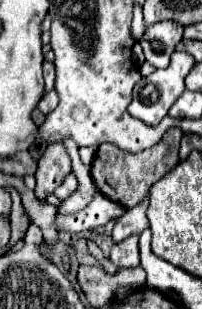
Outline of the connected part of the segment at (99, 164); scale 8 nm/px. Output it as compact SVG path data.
M172 128L162 136L162 140L156 146L142 150L140 154L124 154L122 150L116 150L116 146L108 146L108 144L100 146L92 162L92 180L96 188L110 200L122 204L124 208L136 206L148 194L150 186L178 164L180 138L182 138L182 132Z

